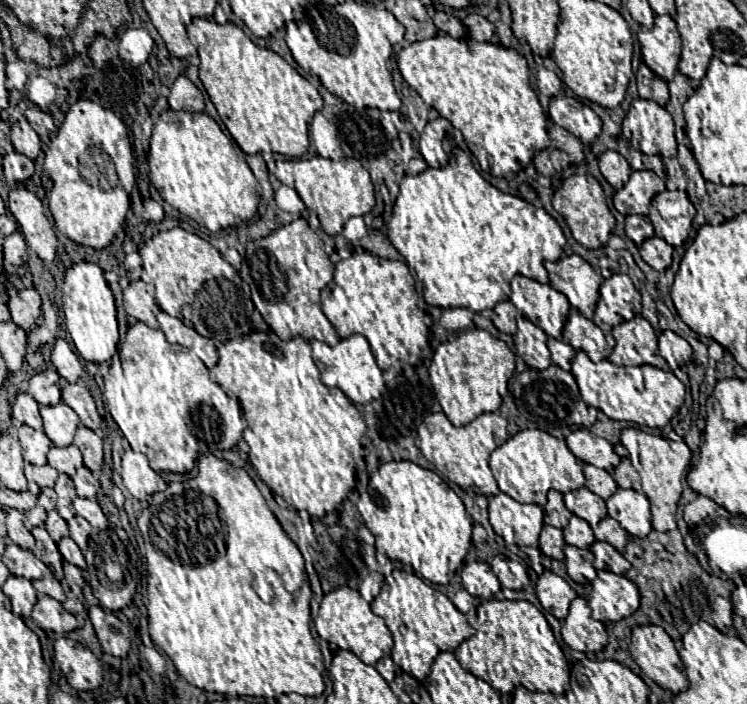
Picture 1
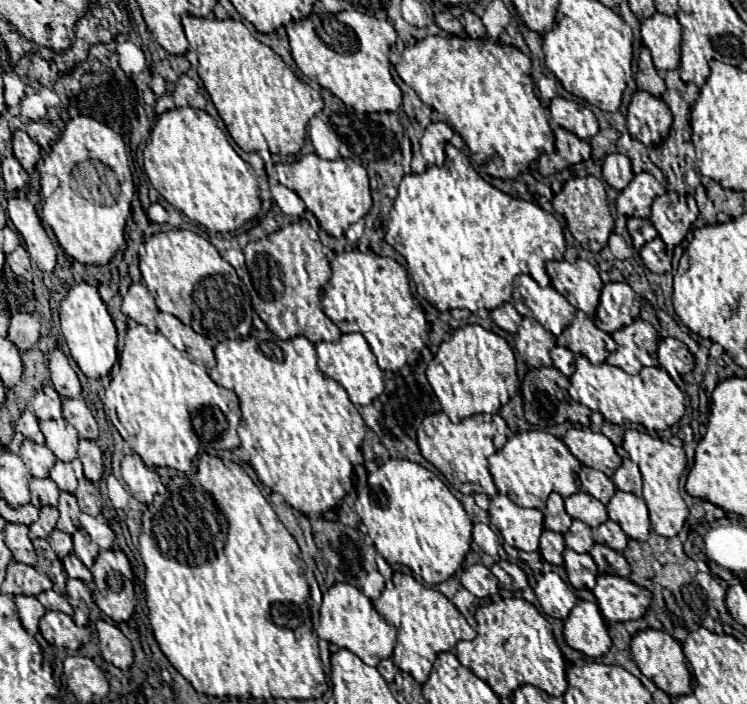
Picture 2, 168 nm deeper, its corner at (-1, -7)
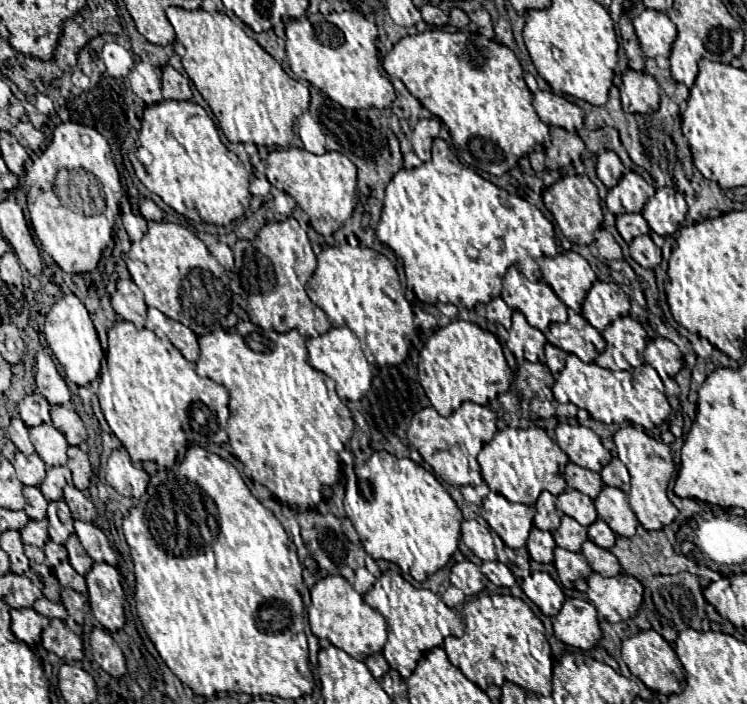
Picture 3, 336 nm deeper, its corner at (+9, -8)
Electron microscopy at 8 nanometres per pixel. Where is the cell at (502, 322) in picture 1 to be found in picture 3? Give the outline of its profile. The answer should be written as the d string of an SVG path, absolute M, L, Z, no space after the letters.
M501 298L491 300L487 304L487 320L493 322L493 324L501 324L509 330L511 328L511 310L509 310L509 306Z

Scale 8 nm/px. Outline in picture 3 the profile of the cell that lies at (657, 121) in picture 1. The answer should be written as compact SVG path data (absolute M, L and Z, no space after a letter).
M627 70L619 90L625 114L651 114L659 108L659 84L645 72Z

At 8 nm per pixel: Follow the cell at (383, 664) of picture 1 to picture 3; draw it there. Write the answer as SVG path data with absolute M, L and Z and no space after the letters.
M371 654L371 656L365 660L365 664L367 664L369 672L371 672L377 680L381 680L381 676L387 674L387 670L389 670L389 664L387 664L387 660L383 658L383 654Z

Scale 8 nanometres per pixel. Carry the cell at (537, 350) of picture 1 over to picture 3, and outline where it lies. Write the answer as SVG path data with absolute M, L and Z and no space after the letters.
M513 312L513 326L508 333L507 348L515 354L517 362L539 362L547 340L521 316L521 312Z

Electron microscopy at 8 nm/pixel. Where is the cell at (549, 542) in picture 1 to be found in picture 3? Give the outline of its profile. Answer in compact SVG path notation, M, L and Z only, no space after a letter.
M533 528L527 540L527 550L535 562L549 564L553 562L553 550L555 550L555 540L549 532L543 532L539 528Z

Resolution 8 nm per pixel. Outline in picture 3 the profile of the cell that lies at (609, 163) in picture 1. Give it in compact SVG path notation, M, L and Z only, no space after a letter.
M605 150L599 154L597 160L597 178L607 186L613 188L623 176L623 164L619 160L619 156L611 150Z

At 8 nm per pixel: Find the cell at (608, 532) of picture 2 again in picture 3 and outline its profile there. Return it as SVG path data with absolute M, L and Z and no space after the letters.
M595 520L587 530L589 530L589 540L595 542L597 546L609 550L615 544L615 532L603 520Z

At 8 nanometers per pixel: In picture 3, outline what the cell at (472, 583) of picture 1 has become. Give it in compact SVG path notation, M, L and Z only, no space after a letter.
M465 560L465 562L459 562L459 564L455 564L451 568L451 582L459 590L463 590L463 594L475 596L475 594L485 590L489 580L485 580L485 576L479 570L479 566L475 566L473 562Z

